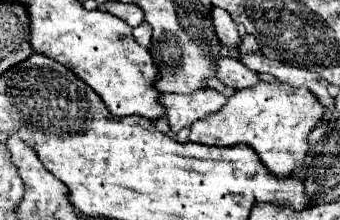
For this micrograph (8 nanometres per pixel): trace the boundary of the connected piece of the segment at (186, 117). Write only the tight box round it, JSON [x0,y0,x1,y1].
[162,88,226,134]

